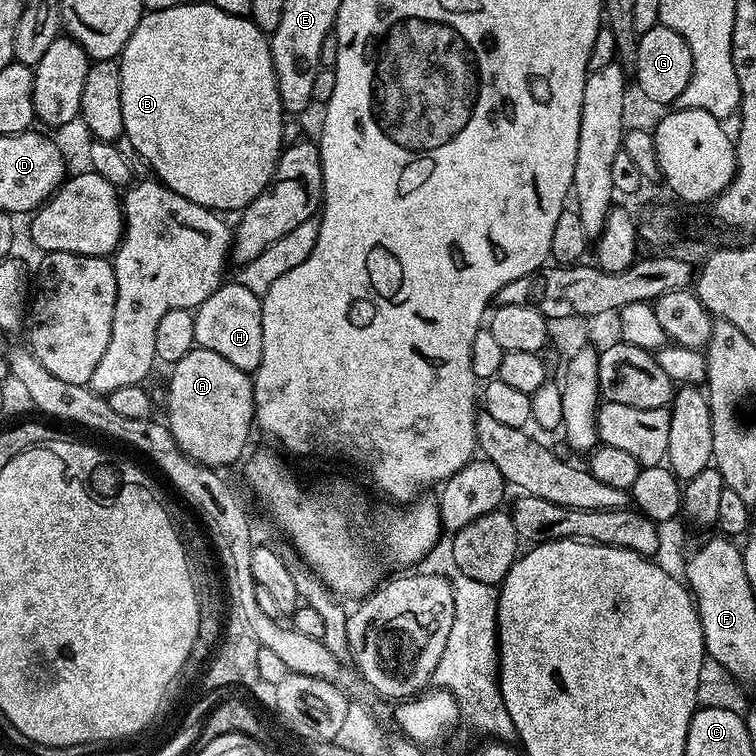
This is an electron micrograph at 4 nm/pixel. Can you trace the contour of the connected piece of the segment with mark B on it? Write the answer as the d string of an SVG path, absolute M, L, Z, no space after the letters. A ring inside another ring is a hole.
M193 2L190 6L170 6L170 10L157 12L145 11L141 16L134 34L126 42L118 57L120 73L122 74L122 122L124 136L134 146L134 150L141 156L149 169L153 168L155 179L159 180L170 190L182 194L182 198L190 198L203 208L211 208L217 214L239 213L262 190L271 184L276 175L276 163L280 161L280 153L286 147L284 125L286 113L284 103L280 97L278 78L272 61L272 46L269 33L263 32L249 17L226 14L226 10L218 10L211 2Z

